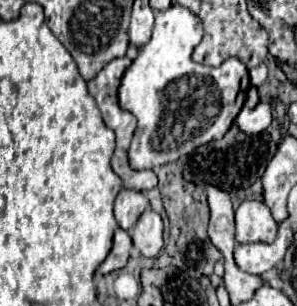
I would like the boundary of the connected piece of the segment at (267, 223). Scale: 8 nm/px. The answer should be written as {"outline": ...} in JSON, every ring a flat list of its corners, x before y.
{"outline":[[243,201,235,211,237,243,273,243,277,237,277,221,263,201]]}

